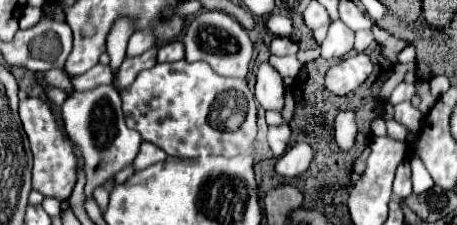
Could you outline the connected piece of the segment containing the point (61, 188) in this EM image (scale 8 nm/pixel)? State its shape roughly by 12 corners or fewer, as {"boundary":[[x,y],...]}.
{"boundary":[[43,99],[19,101],[33,189],[67,201],[77,157]]}

